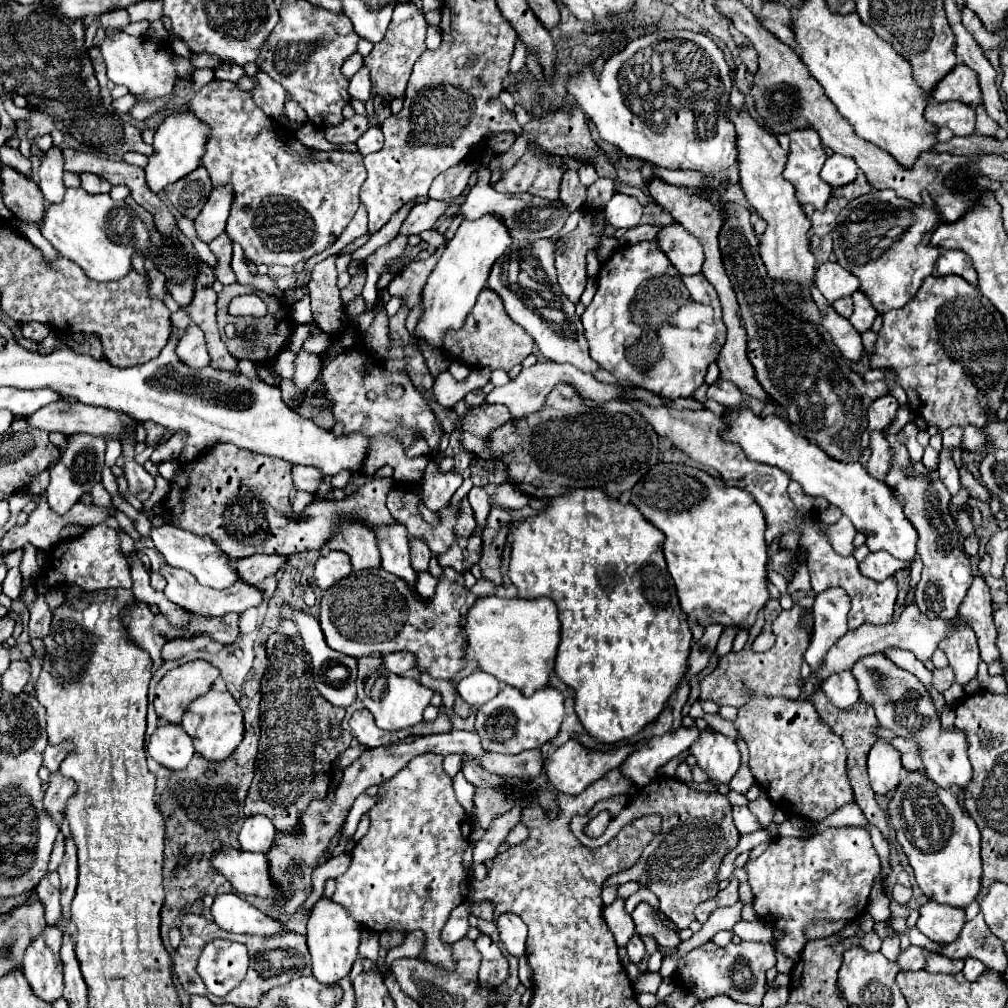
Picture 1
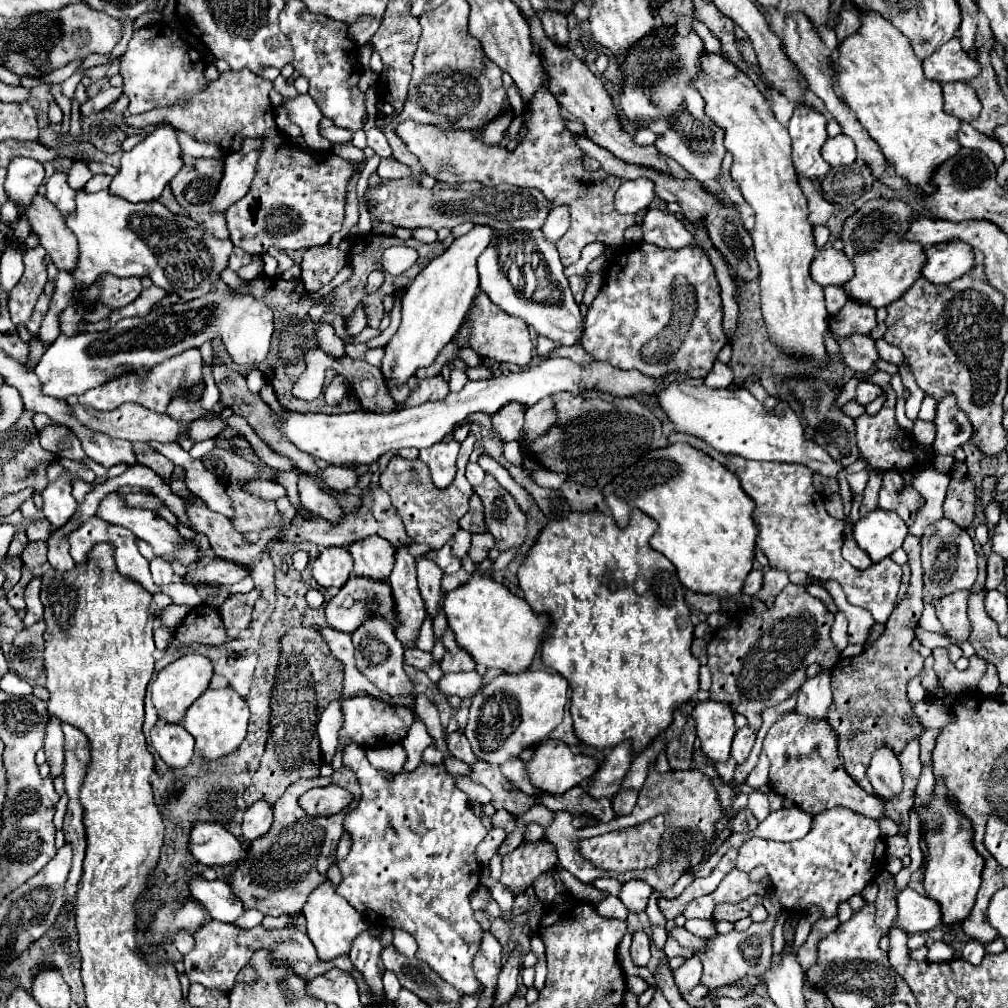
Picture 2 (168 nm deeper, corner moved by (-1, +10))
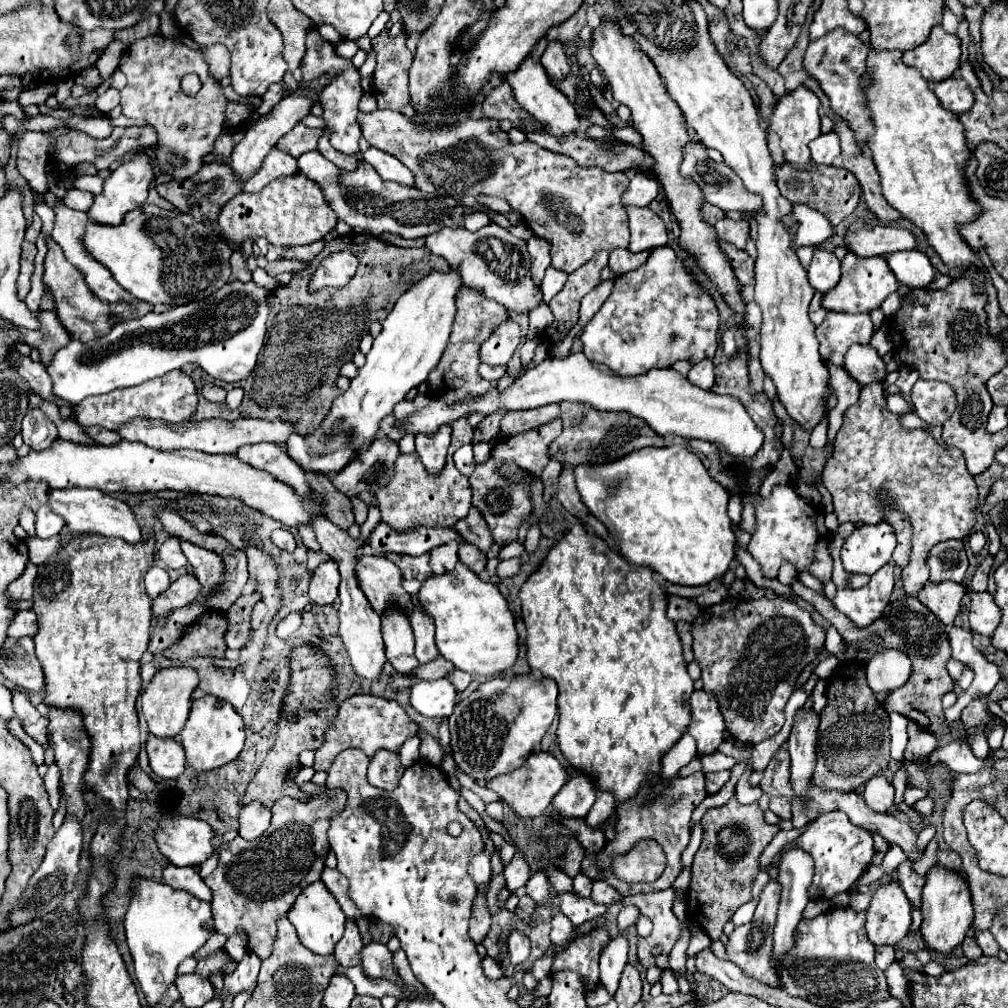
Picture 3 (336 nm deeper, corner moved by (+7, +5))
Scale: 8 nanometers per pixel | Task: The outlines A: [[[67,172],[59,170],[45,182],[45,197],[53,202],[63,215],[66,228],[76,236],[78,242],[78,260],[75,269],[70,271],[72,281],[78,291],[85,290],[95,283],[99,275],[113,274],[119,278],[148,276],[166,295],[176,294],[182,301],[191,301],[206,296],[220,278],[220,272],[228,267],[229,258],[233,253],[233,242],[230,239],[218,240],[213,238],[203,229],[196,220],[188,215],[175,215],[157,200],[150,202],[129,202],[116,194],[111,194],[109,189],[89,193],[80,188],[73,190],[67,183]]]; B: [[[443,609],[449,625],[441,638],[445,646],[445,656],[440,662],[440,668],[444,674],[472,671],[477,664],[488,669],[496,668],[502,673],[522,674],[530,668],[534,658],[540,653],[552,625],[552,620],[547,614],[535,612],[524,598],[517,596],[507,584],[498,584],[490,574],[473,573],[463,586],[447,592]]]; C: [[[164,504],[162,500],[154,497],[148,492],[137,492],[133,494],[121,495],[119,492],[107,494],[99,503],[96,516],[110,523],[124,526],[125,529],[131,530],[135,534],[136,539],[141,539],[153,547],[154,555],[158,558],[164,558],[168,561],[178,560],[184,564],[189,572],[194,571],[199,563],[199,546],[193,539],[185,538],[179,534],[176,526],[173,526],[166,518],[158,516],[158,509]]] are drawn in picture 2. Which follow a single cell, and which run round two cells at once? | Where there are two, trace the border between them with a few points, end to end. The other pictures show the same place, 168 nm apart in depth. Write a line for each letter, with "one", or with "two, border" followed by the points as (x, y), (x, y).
A: two, border (76, 191), (74, 193), (74, 209), (70, 213), (63, 215)
B: two, border (448, 627), (454, 633), (454, 638), (458, 645), (477, 663)
C: two, border (122, 495), (122, 499), (126, 504), (148, 508), (156, 512)

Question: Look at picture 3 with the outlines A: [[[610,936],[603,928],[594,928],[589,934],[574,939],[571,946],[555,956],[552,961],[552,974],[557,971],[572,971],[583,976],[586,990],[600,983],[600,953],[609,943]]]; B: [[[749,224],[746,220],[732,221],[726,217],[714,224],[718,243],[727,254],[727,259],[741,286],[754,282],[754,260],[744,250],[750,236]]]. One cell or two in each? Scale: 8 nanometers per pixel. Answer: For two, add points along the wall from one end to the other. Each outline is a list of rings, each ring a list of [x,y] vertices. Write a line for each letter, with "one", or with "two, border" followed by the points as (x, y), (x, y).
A: one
B: two, border (718, 240), (730, 242), (743, 250)

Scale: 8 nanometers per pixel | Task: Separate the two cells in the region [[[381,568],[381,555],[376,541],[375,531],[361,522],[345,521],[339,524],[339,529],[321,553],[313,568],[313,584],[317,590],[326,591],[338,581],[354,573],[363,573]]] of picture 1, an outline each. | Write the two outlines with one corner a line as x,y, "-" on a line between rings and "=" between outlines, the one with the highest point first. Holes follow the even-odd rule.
345,521
327,544
325,550
347,554
354,573
381,568
381,555
375,531
361,522
=
324,550
314,563
312,583
316,584
317,590
323,592
352,572
347,554
336,550

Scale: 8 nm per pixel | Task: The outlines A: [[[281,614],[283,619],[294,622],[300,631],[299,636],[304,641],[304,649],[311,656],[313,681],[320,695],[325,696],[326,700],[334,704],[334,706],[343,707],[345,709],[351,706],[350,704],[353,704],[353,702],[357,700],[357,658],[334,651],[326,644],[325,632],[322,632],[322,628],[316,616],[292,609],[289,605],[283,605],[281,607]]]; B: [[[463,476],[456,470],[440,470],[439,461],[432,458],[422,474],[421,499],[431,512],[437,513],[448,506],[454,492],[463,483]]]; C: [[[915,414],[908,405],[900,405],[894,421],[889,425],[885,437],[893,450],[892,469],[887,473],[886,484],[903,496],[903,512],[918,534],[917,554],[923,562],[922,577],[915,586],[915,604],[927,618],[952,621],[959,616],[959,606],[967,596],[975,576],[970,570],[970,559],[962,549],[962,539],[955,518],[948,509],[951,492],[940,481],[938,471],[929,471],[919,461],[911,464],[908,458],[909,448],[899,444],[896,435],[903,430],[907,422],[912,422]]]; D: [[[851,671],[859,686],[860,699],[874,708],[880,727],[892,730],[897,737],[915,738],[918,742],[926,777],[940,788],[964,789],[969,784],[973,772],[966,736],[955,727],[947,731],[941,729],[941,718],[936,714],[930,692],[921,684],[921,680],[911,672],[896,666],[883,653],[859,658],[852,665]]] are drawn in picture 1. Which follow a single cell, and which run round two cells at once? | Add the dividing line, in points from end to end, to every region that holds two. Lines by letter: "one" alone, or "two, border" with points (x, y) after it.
A: one
B: one
C: one
D: one

